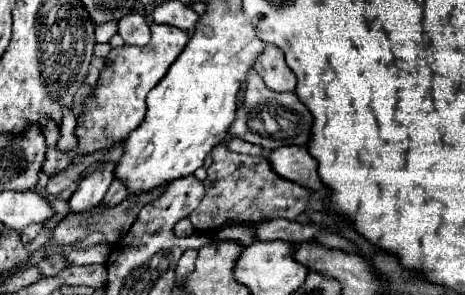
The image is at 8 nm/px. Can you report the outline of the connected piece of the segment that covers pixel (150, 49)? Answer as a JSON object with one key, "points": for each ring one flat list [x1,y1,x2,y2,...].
{"points":[[152,24,152,40,146,46,122,46,122,48,112,48,108,58,112,60,110,66,102,70,102,84,158,84,172,62,178,58,178,54,184,50,186,42,190,40,188,32,174,28,174,26,164,26,164,24]]}

